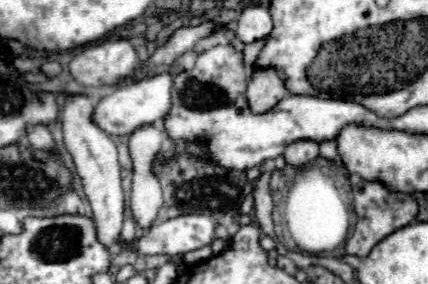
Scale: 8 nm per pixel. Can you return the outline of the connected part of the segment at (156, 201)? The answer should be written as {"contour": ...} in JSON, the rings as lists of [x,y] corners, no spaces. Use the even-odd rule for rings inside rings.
{"contour":[[[150,123],[150,125],[142,125],[138,129],[134,129],[130,133],[130,141],[128,141],[128,151],[130,151],[130,159],[132,159],[132,195],[130,195],[130,207],[134,213],[136,223],[142,229],[150,229],[158,217],[158,211],[162,207],[162,185],[158,181],[158,177],[152,171],[152,165],[160,153],[160,143],[162,143],[162,131],[158,125]]]}

